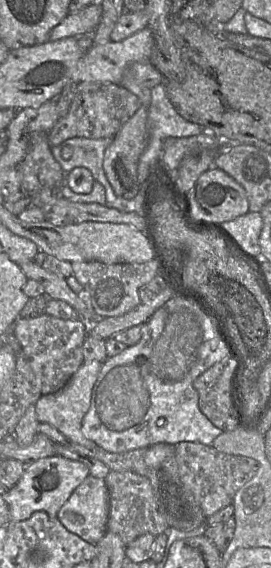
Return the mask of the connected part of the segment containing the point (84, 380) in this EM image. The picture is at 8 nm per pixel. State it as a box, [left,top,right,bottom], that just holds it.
[35,360,102,447]

